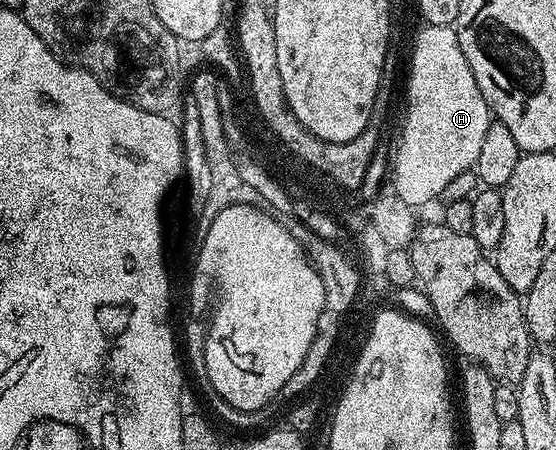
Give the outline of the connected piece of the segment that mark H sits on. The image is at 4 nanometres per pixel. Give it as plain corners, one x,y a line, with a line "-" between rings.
454,26
420,28
411,51
411,72
407,75
407,113
401,119
407,125
407,136
403,151
393,156
394,194
412,209
438,200
457,173
474,168
485,132
493,122
485,97
481,97
477,81
473,81
473,69
469,69
469,61
461,53

